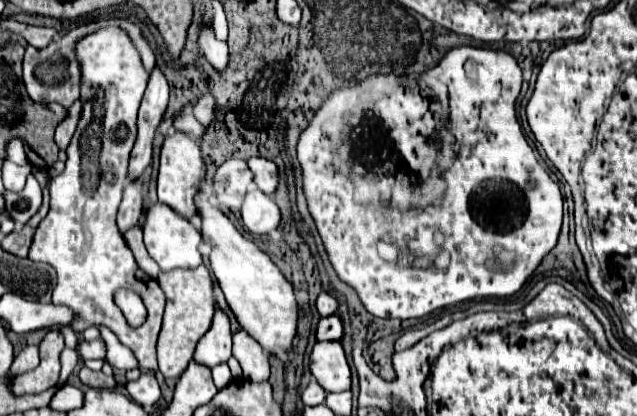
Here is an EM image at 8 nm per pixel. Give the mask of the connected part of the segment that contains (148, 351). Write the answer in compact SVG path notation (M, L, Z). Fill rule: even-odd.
M103 28L97 34L83 38L75 50L83 70L83 116L71 144L67 146L65 170L59 176L51 178L51 206L33 236L29 260L47 262L57 270L53 302L65 304L75 310L77 318L71 324L75 332L81 332L87 326L103 324L117 334L121 344L133 350L139 360L141 372L157 372L159 366L155 358L155 342L159 338L159 326L163 322L163 290L159 290L155 278L139 270L115 222L123 188L127 184L129 154L137 136L137 110L149 76L131 40L125 32L117 28ZM85 138L99 138L95 162L83 156L81 144ZM119 288L135 290L143 298L143 304L147 308L147 318L143 326L127 326L123 312L119 310L119 306L115 306L113 300L115 290Z

